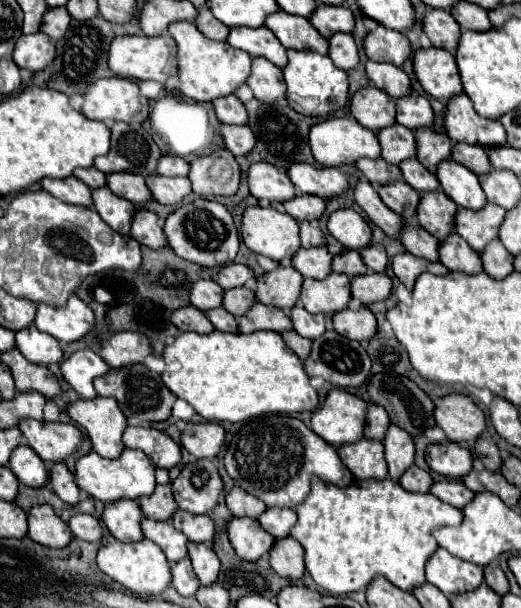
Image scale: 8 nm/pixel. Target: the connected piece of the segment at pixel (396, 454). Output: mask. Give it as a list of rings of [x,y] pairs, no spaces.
[[[390,425],[386,439],[384,439],[384,449],[386,449],[386,461],[388,461],[388,471],[392,481],[400,481],[404,471],[414,465],[416,457],[416,445],[404,429]]]

